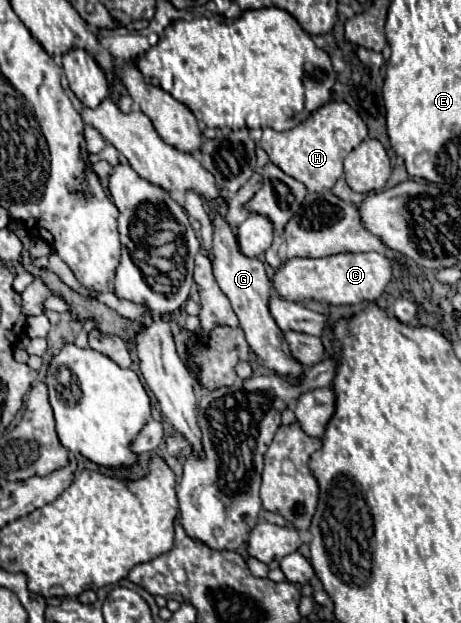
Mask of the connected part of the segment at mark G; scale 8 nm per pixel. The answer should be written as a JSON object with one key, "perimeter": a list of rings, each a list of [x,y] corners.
{"perimeter":[[[220,215],[214,217],[214,277],[220,285],[222,293],[230,299],[234,313],[240,319],[242,331],[246,335],[246,341],[250,349],[258,355],[264,367],[272,369],[276,375],[300,379],[304,375],[304,365],[296,361],[290,353],[290,347],[284,339],[284,333],[276,325],[274,317],[270,315],[270,297],[272,297],[272,283],[266,277],[264,263],[260,259],[248,259],[246,255],[240,255],[240,249],[236,247],[236,233],[228,227],[226,221],[222,221]]]}

